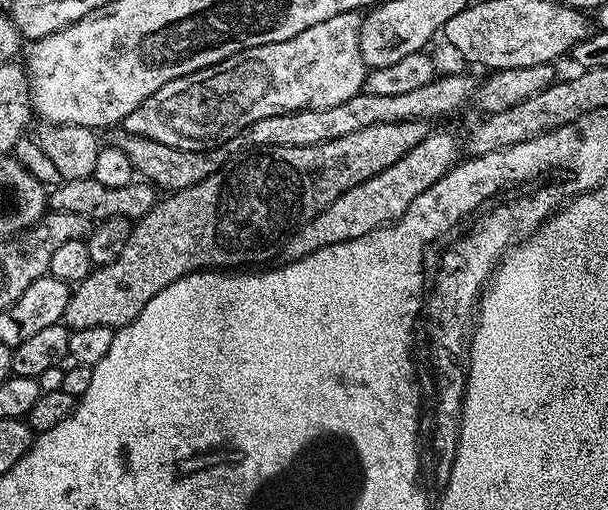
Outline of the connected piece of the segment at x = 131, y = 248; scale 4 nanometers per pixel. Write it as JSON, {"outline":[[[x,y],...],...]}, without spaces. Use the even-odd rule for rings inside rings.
{"outline":[[[426,120],[383,122],[373,126],[365,126],[365,130],[353,130],[353,134],[345,134],[345,138],[333,138],[333,142],[321,142],[317,146],[269,146],[267,144],[263,148],[252,148],[242,152],[240,156],[235,156],[229,162],[225,162],[225,166],[221,166],[221,170],[209,174],[209,178],[205,178],[188,188],[183,188],[180,192],[164,195],[164,200],[163,197],[156,199],[154,206],[149,210],[149,214],[145,214],[140,220],[132,223],[129,238],[124,242],[121,254],[117,255],[116,260],[109,262],[107,265],[96,267],[80,284],[72,287],[69,306],[65,306],[62,323],[66,324],[71,332],[86,330],[89,326],[109,326],[118,330],[124,328],[129,322],[133,322],[133,318],[137,318],[137,314],[141,314],[141,310],[145,310],[145,302],[149,302],[149,298],[153,298],[158,292],[165,290],[165,286],[177,282],[182,276],[190,276],[204,270],[233,270],[236,269],[233,267],[237,264],[255,264],[258,260],[269,259],[270,256],[278,257],[287,240],[293,234],[296,234],[301,226],[305,226],[315,215],[325,210],[341,193],[357,186],[358,183],[365,182],[366,179],[373,178],[374,175],[400,161],[401,158],[405,157],[405,154],[409,153],[409,150],[413,150],[415,146],[421,143],[428,136],[428,133],[429,124]]]}

